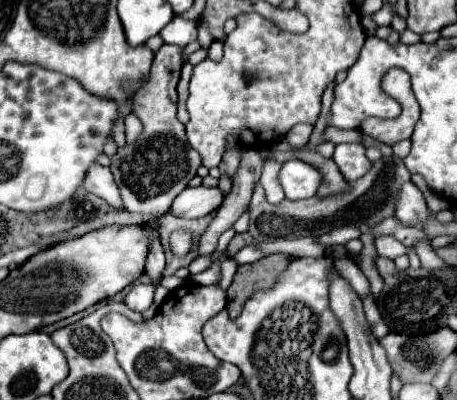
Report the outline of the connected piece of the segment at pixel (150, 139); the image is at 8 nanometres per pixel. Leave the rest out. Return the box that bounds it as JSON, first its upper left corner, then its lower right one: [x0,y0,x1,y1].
[109,44,201,214]

